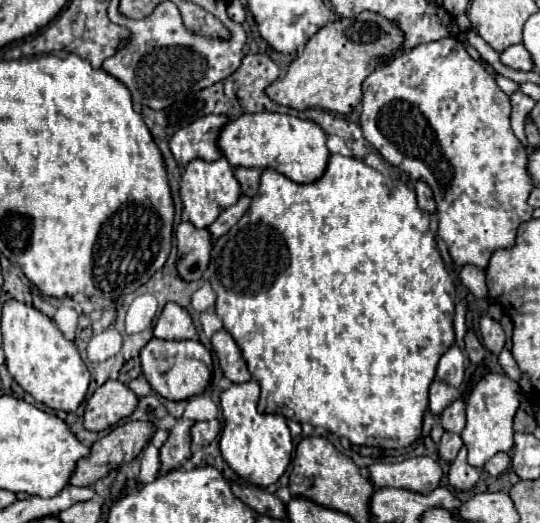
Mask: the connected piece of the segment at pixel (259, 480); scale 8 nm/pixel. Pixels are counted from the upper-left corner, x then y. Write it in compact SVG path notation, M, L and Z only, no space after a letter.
M253 379L247 383L235 383L221 395L221 411L223 411L223 431L219 439L221 455L227 465L247 483L257 487L269 487L275 483L287 469L291 461L293 441L283 415L265 415L257 411L259 401L259 383Z

